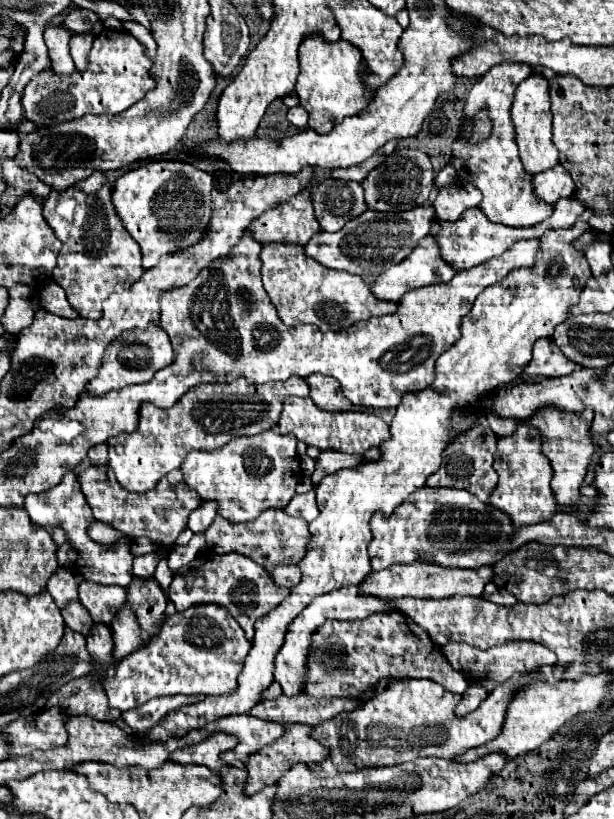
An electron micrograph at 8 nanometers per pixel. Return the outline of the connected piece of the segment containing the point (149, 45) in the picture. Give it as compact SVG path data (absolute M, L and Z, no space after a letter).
M124 22L124 28L140 42L140 44L144 44L144 48L146 48L146 56L150 58L150 60L154 60L154 56L156 56L156 42L154 42L154 38L152 38L152 34L142 26L142 24L138 24L138 22Z

